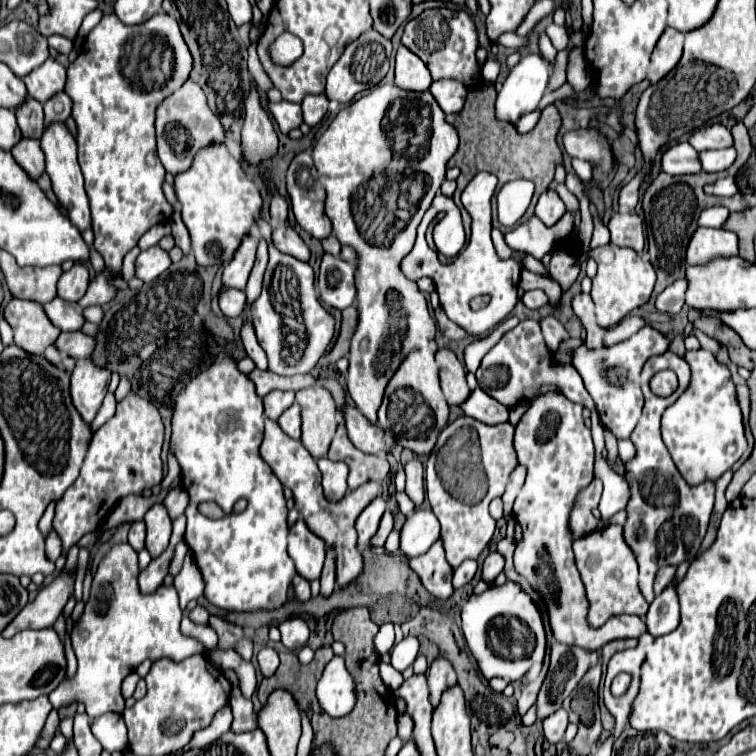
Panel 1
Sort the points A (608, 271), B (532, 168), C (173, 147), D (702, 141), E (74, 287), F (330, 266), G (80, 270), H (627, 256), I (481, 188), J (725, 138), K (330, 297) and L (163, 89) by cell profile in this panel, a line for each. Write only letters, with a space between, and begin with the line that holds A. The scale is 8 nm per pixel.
A H
B
C
D J
E G
F K
I
L

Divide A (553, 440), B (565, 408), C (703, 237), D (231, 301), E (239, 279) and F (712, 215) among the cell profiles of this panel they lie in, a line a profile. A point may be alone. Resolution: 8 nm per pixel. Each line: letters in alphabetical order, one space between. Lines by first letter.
A B
C
D
E
F

